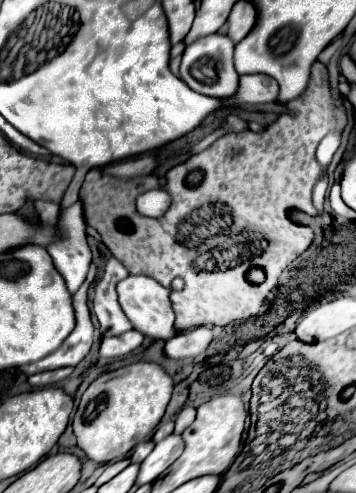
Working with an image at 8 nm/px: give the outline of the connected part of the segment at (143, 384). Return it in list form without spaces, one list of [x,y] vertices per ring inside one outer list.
[[[136,362],[130,364],[130,368],[102,374],[84,392],[72,420],[78,446],[98,464],[122,460],[136,444],[144,442],[154,432],[170,402],[172,388],[172,378],[154,362]]]

